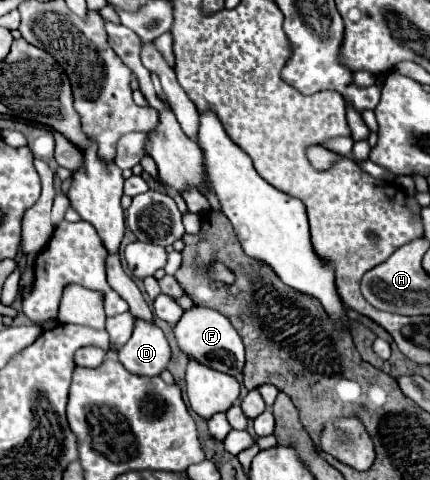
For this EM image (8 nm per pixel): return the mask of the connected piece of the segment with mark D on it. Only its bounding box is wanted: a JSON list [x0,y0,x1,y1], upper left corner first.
[118,318,170,376]

